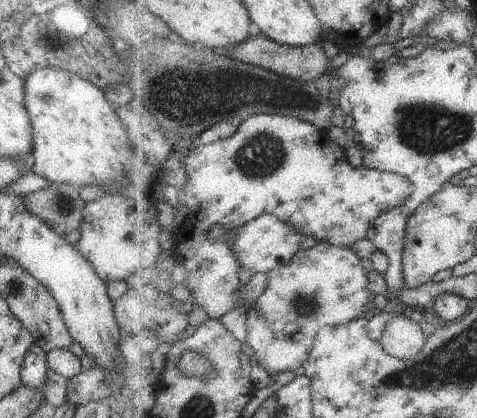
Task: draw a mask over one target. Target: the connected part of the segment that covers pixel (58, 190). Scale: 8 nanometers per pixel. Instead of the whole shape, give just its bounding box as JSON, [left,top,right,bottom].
[22,182,84,233]

